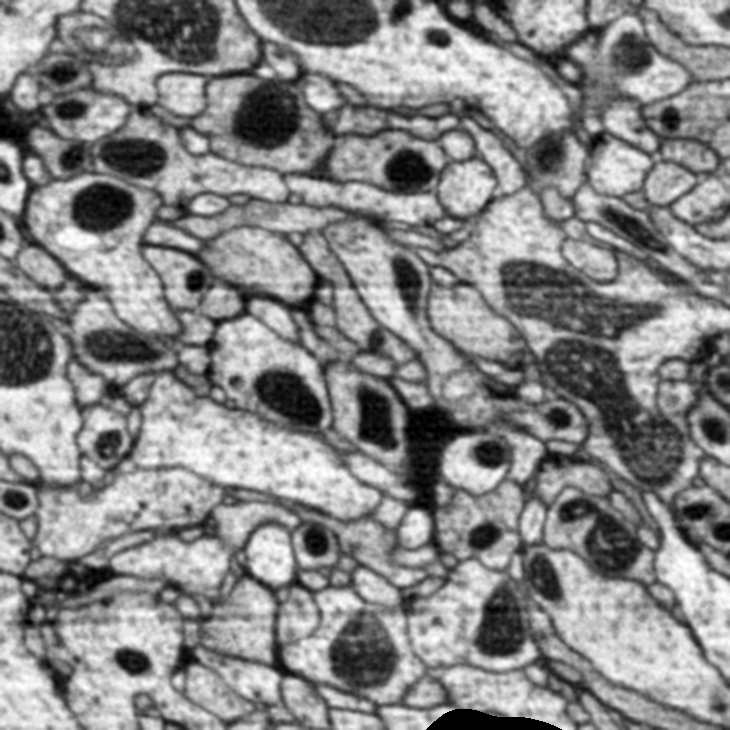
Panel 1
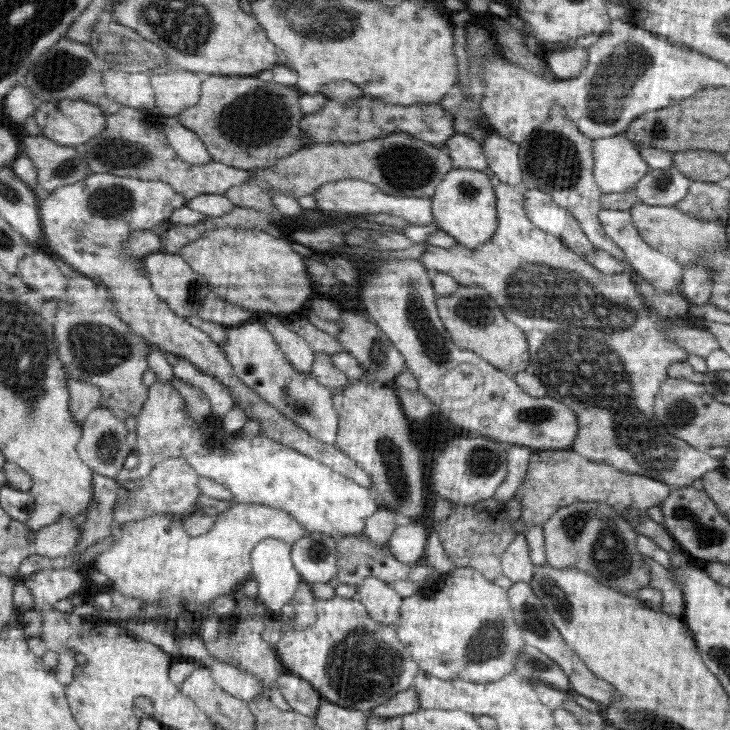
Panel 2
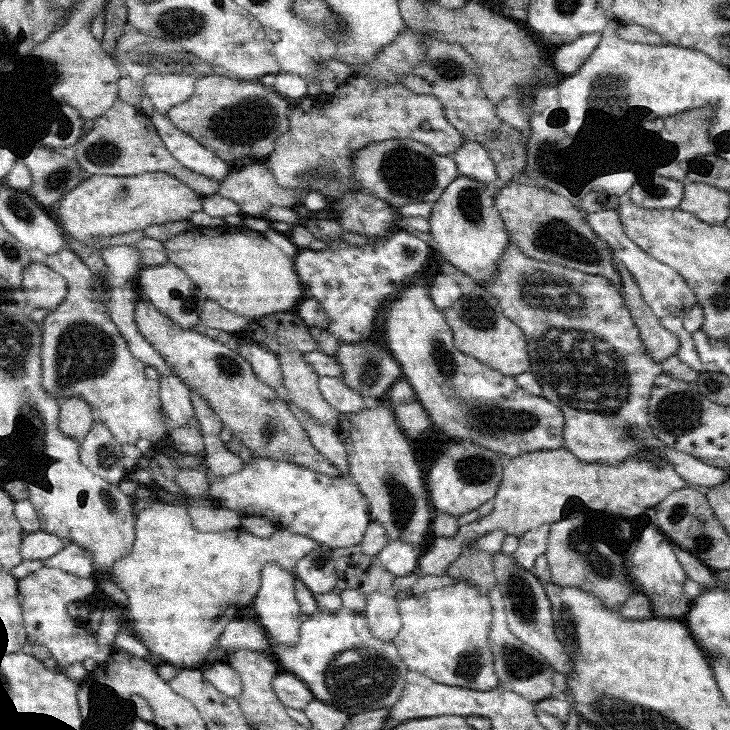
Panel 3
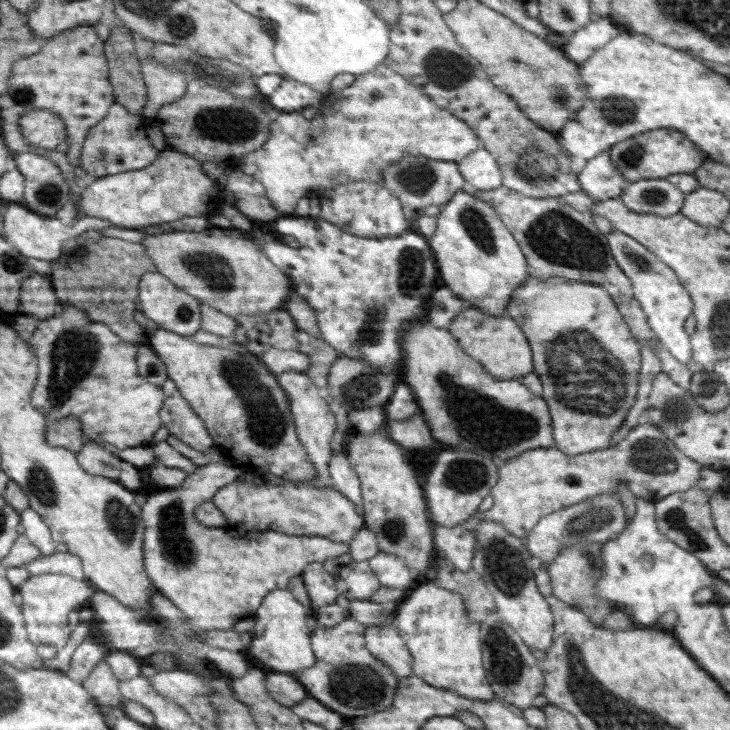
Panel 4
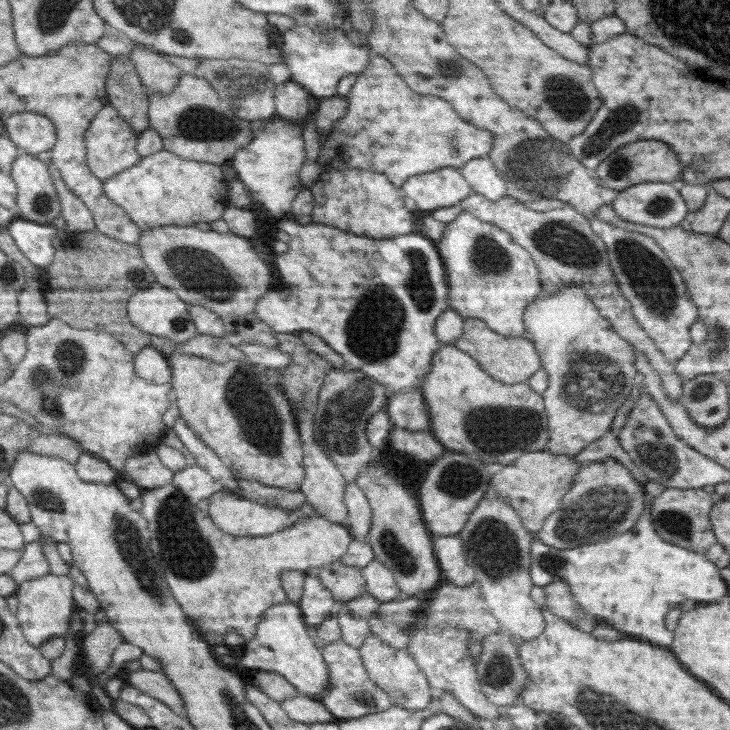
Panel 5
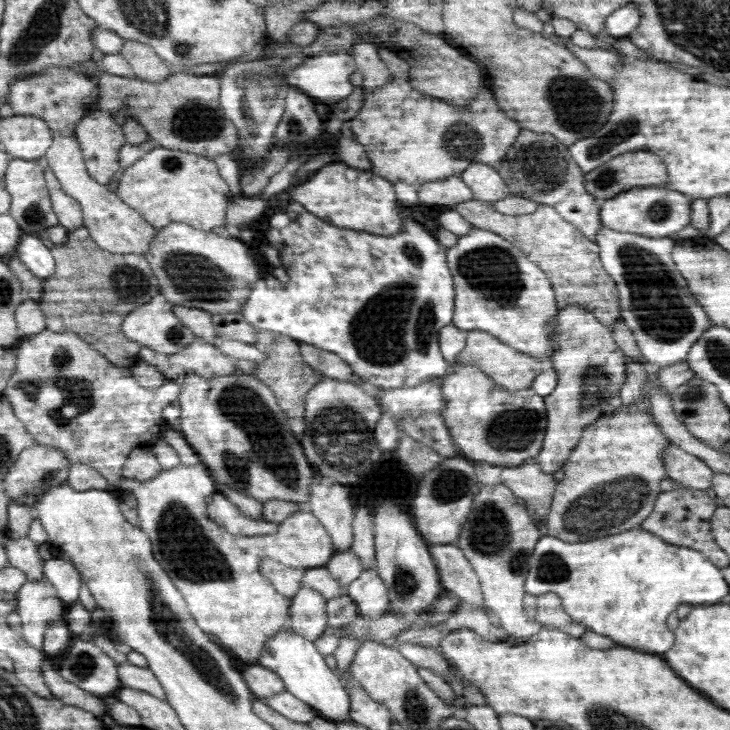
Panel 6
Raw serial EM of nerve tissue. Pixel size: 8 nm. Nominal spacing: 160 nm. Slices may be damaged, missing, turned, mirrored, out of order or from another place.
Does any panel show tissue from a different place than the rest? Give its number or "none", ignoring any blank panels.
none

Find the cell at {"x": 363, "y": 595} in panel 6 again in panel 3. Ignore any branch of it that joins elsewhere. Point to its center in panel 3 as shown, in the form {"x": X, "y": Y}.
{"x": 401, "y": 559}

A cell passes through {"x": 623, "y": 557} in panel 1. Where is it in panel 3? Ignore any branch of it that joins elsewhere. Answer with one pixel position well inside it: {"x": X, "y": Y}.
{"x": 583, "y": 554}

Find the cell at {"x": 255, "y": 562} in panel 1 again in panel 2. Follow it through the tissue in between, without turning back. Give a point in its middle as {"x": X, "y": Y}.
{"x": 278, "y": 581}

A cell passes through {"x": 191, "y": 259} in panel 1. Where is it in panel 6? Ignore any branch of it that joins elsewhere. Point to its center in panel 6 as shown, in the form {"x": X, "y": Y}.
{"x": 156, "y": 325}

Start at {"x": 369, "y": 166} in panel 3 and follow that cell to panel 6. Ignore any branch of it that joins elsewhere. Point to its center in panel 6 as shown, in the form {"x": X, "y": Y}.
{"x": 452, "y": 191}

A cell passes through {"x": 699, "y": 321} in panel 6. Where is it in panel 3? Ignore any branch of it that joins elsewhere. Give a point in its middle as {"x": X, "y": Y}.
{"x": 670, "y": 296}

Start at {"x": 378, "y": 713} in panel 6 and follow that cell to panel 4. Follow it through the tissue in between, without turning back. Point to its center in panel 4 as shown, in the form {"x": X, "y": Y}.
{"x": 348, "y": 679}

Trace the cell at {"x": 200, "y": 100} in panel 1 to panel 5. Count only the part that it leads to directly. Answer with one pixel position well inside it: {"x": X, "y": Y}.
{"x": 158, "y": 75}

